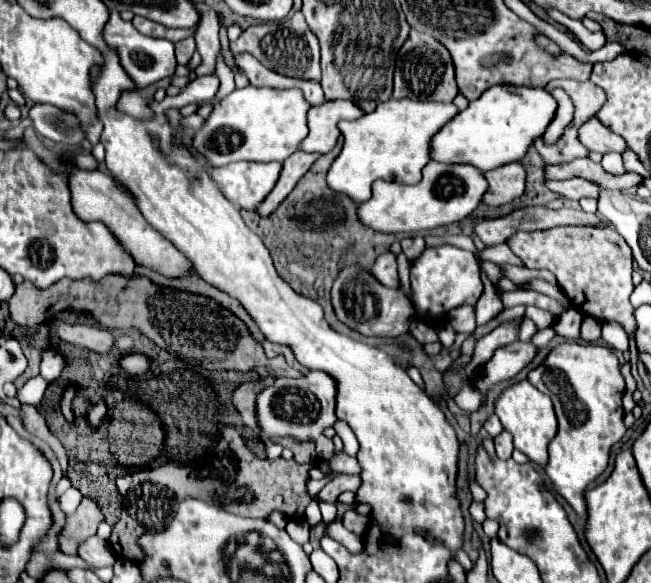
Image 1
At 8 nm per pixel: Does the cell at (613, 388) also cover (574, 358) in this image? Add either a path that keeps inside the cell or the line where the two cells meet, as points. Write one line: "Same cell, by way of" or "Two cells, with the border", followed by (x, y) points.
Same cell, by way of (594, 368)

